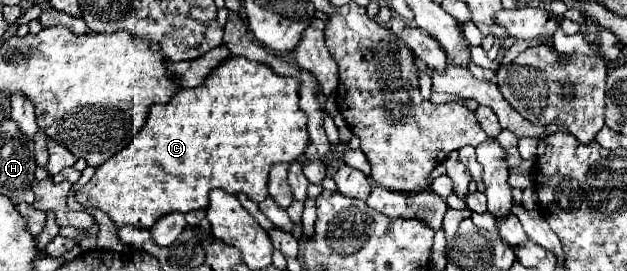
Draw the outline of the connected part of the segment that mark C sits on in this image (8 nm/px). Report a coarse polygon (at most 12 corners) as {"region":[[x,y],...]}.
{"region":[[231,56],[75,194],[117,228],[261,202],[299,82]]}

